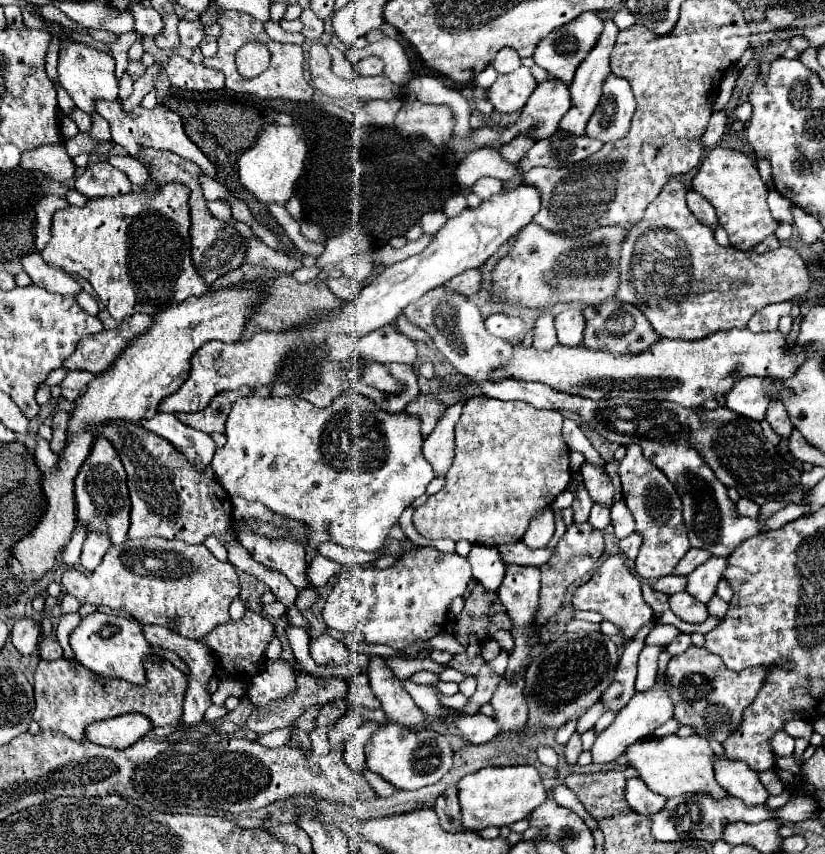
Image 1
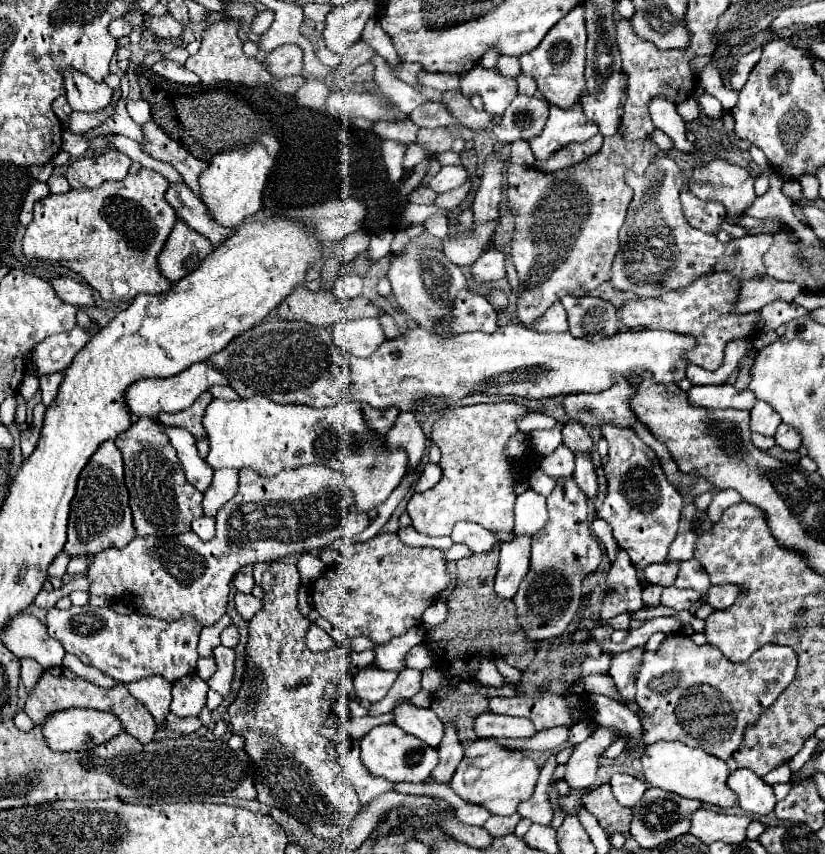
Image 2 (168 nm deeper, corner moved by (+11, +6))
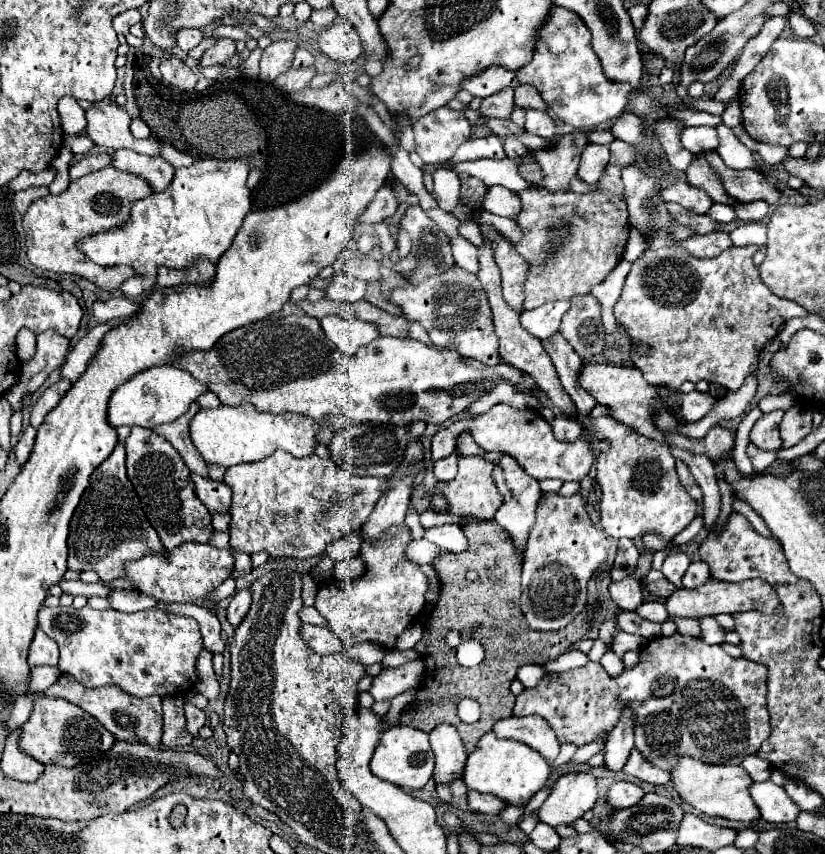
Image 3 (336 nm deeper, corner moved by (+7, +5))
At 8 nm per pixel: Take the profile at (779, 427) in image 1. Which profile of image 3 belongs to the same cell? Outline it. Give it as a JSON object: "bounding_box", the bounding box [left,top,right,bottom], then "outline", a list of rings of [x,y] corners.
{"bounding_box":[750,410,784,450],"outline":[[[776,410],[770,414],[764,414],[752,428],[750,432],[750,440],[752,444],[756,444],[762,450],[780,450],[782,448],[782,438],[778,434],[778,426],[782,420],[784,412]]]}

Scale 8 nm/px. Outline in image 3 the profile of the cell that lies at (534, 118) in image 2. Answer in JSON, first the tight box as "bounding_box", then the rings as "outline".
{"bounding_box":[524,110,556,138],"outline":[[[526,110],[526,126],[524,128],[528,134],[536,134],[542,138],[554,138],[556,136],[554,120],[540,110]]]}

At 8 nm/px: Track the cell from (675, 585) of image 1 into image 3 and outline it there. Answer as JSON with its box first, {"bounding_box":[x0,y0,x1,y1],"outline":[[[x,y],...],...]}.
{"bounding_box":[636,600,670,624],"outline":[[[654,600],[654,602],[642,602],[642,606],[636,610],[642,618],[646,618],[646,620],[650,620],[650,622],[658,622],[658,624],[662,624],[662,622],[666,622],[670,616],[668,616],[668,610],[666,610],[666,606],[664,606],[664,602],[662,600]]]}

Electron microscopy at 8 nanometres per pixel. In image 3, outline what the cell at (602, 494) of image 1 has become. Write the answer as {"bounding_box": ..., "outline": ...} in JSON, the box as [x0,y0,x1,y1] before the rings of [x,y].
{"bounding_box":[478,242,576,418],"outline":[[[484,242],[484,246],[478,248],[478,258],[480,258],[480,272],[478,272],[478,278],[482,282],[482,288],[484,288],[484,294],[488,296],[488,302],[490,302],[490,308],[492,308],[492,314],[494,314],[494,328],[496,328],[496,334],[500,338],[500,356],[504,362],[520,368],[522,372],[528,372],[538,388],[550,398],[550,402],[564,410],[570,418],[576,416],[574,412],[574,402],[572,398],[564,392],[564,388],[560,386],[560,378],[556,378],[556,368],[552,366],[552,360],[548,358],[546,350],[542,348],[542,342],[536,340],[530,332],[526,332],[522,326],[520,326],[520,314],[516,314],[502,298],[502,290],[500,290],[500,270],[494,262],[494,256],[492,256],[492,246],[488,242]]]}

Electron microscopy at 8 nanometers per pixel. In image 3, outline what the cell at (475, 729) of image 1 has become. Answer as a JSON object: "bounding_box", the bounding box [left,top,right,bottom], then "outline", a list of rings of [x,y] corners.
{"bounding_box":[494,716,560,762],"outline":[[[510,716],[506,720],[496,722],[494,732],[500,738],[510,738],[528,744],[530,748],[538,750],[548,762],[552,762],[560,750],[560,742],[554,730],[540,716],[524,716],[524,718]]]}

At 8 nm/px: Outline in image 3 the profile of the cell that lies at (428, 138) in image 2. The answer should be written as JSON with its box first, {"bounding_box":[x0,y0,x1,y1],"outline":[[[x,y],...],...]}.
{"bounding_box":[414,106,470,164],"outline":[[[442,106],[422,116],[414,126],[416,154],[424,164],[446,162],[456,148],[470,138],[470,122],[464,112]]]}

